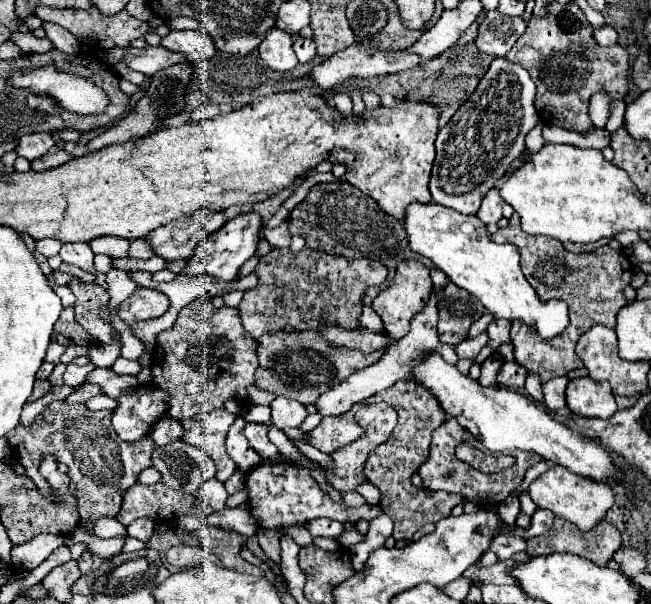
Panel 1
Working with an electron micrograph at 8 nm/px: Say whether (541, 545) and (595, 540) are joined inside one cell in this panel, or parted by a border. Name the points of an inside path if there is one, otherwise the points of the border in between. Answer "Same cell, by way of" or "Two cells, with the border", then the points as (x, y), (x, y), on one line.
Same cell, by way of (568, 539)

